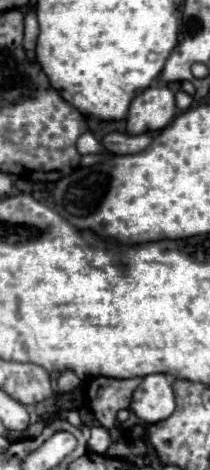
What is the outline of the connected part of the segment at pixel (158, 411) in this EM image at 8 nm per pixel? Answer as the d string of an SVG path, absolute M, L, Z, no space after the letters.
M148 374L132 394L130 408L148 424L160 422L174 412L174 392L166 374Z

